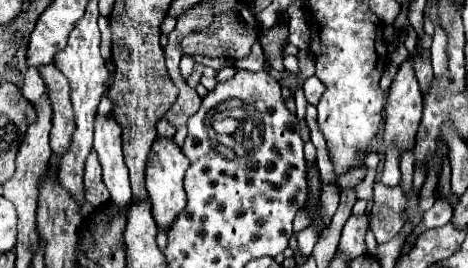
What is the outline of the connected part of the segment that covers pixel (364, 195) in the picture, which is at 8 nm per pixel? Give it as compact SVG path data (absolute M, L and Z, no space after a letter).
M367 167L367 174L364 180L355 186L358 199L368 200L373 197L373 184L376 178L376 170Z

